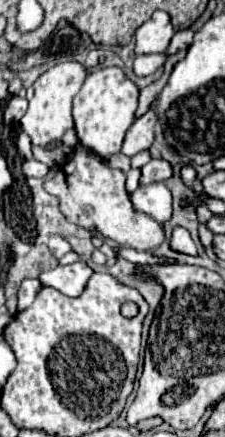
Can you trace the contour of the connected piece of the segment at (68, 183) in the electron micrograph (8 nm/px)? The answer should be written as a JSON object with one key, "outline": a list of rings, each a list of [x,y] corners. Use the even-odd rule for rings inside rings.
{"outline":[[[81,143],[73,147],[69,159],[63,165],[55,167],[55,177],[47,179],[43,189],[59,199],[59,211],[69,223],[89,231],[99,231],[103,237],[113,239],[125,247],[151,251],[165,239],[161,225],[153,217],[133,209],[131,197],[125,189],[125,173],[107,167],[105,161],[101,161]]]}

